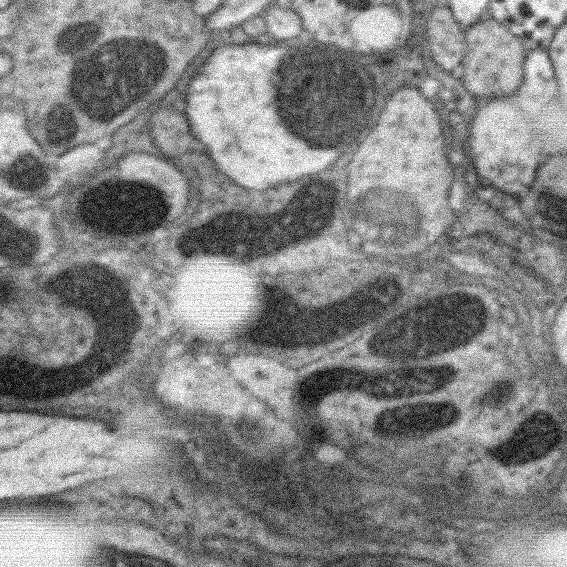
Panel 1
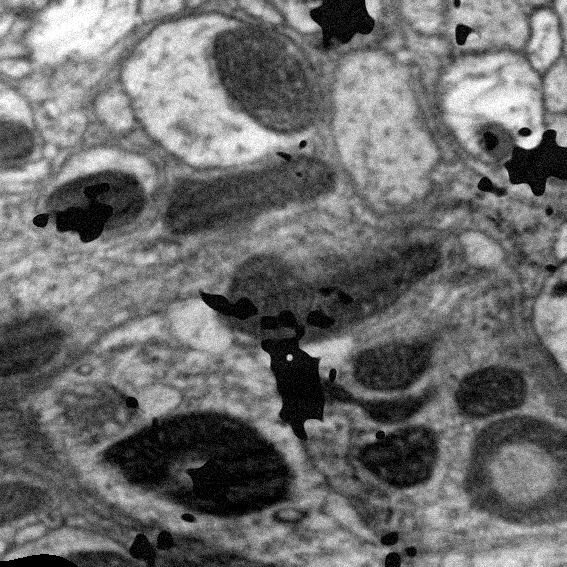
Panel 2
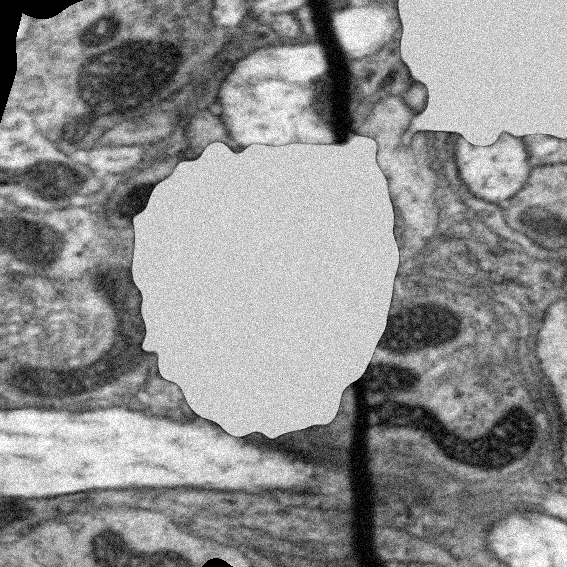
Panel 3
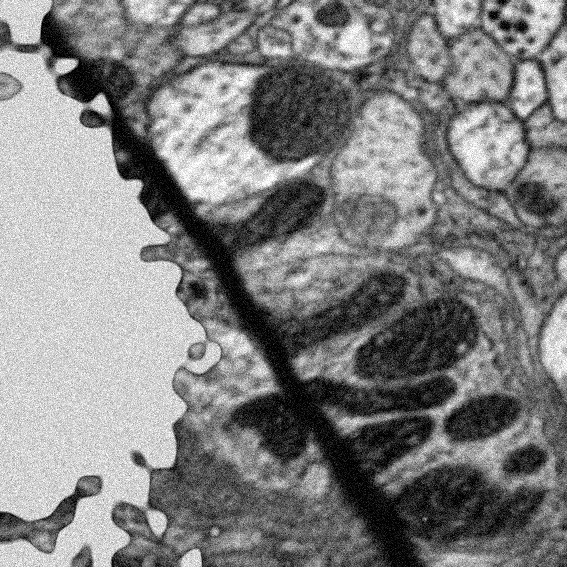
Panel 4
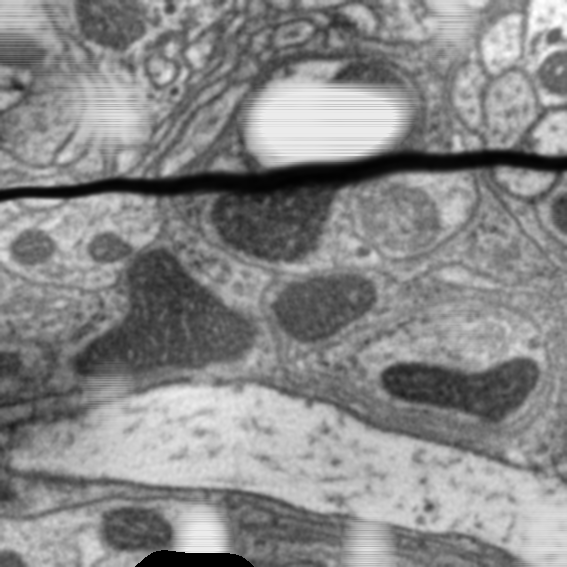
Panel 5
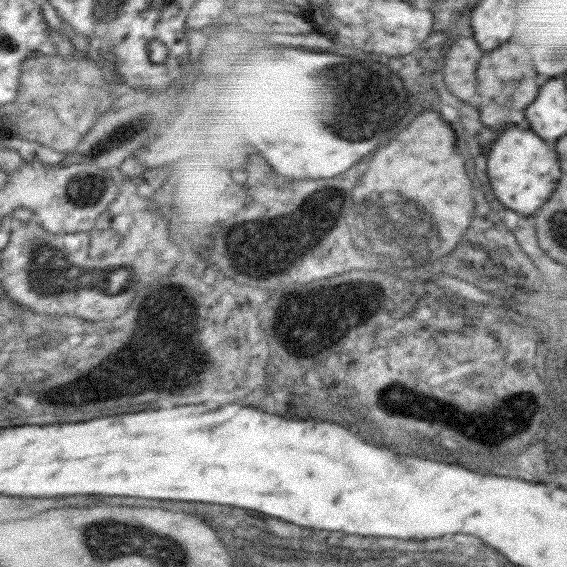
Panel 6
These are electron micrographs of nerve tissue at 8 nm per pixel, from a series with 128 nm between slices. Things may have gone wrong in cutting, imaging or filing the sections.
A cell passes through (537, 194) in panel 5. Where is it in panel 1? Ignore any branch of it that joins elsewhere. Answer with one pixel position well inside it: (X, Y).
(508, 153)

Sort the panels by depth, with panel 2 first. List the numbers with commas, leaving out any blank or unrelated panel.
2, 4, 1, 3, 6, 5

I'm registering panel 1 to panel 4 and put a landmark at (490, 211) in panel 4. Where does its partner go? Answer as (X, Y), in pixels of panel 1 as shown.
(501, 210)

